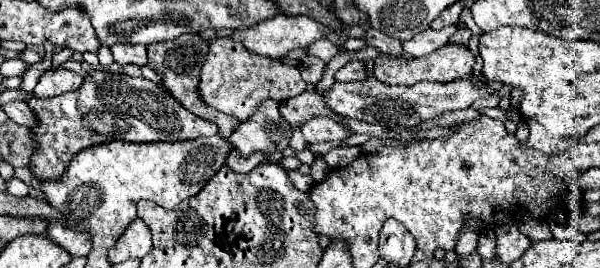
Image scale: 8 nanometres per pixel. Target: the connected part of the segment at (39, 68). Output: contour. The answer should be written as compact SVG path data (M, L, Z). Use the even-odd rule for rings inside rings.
M46 41L44 42L46 55L40 65L31 65L26 74L24 74L20 90L27 93L33 93L33 90L38 83L39 77L47 70L52 68L53 45Z

